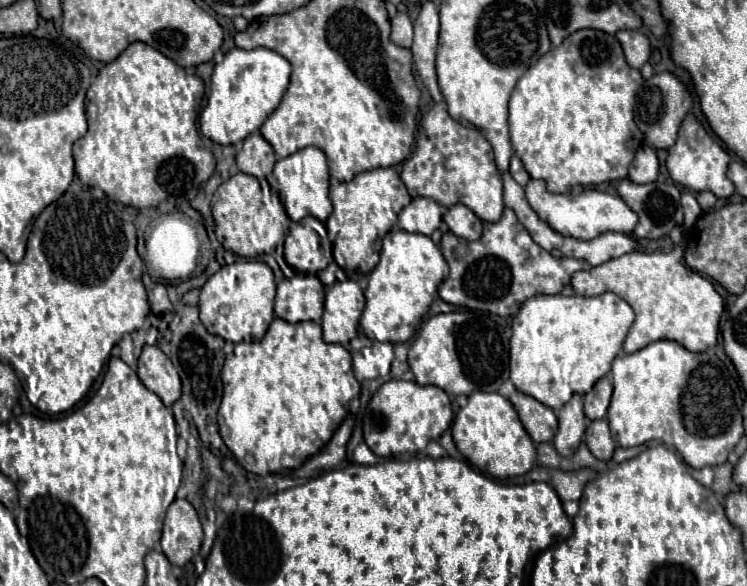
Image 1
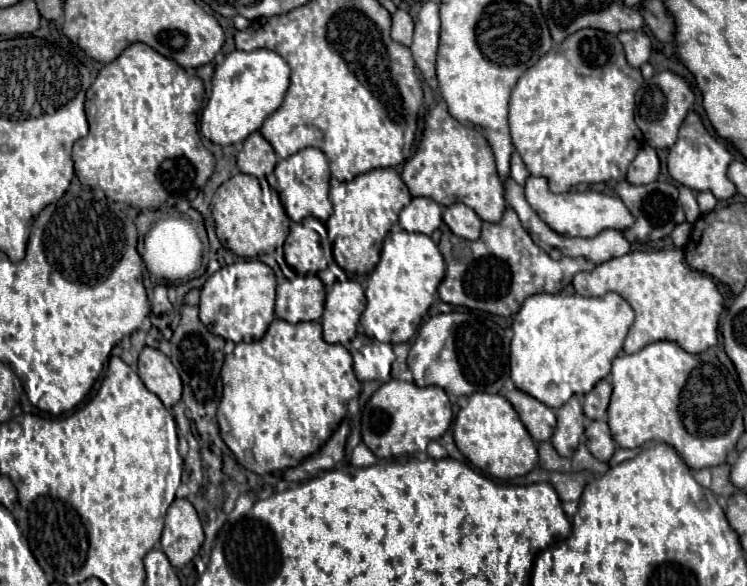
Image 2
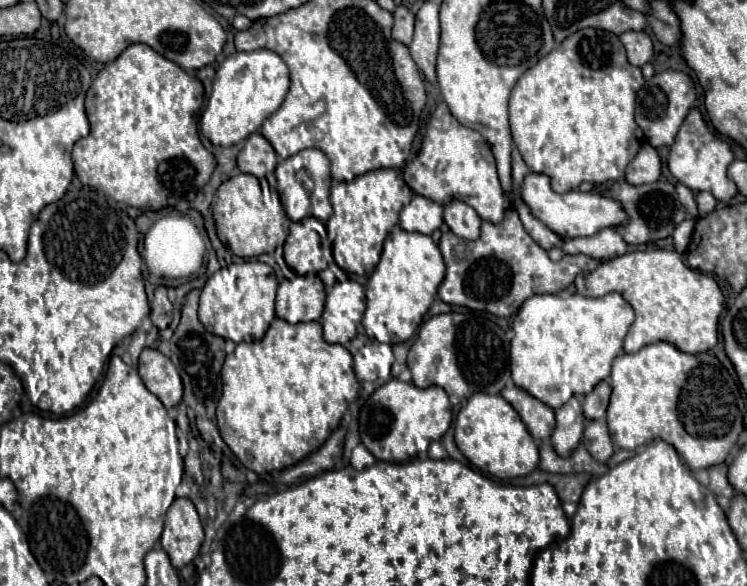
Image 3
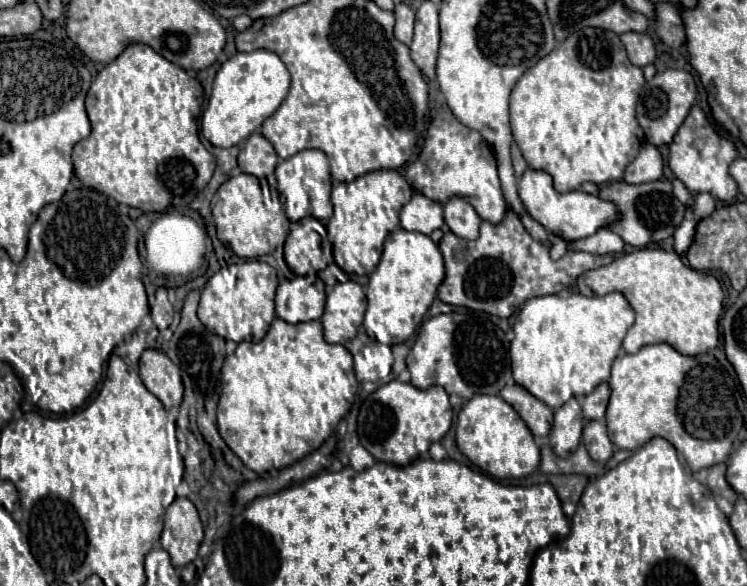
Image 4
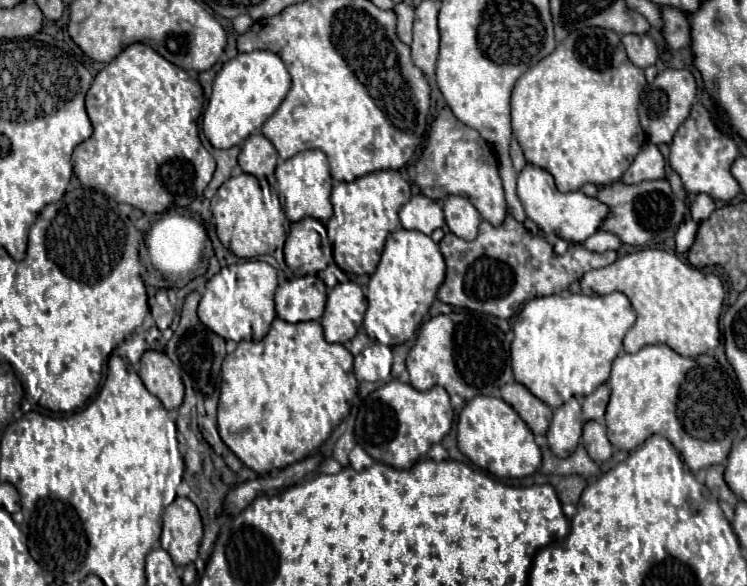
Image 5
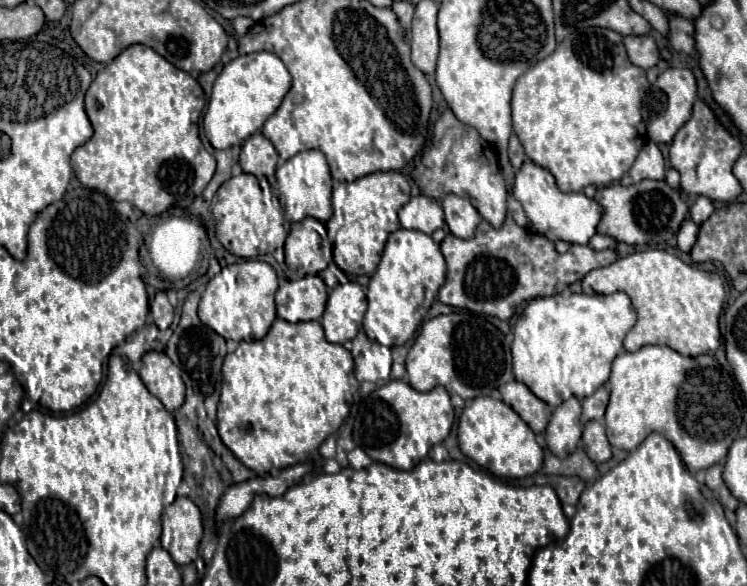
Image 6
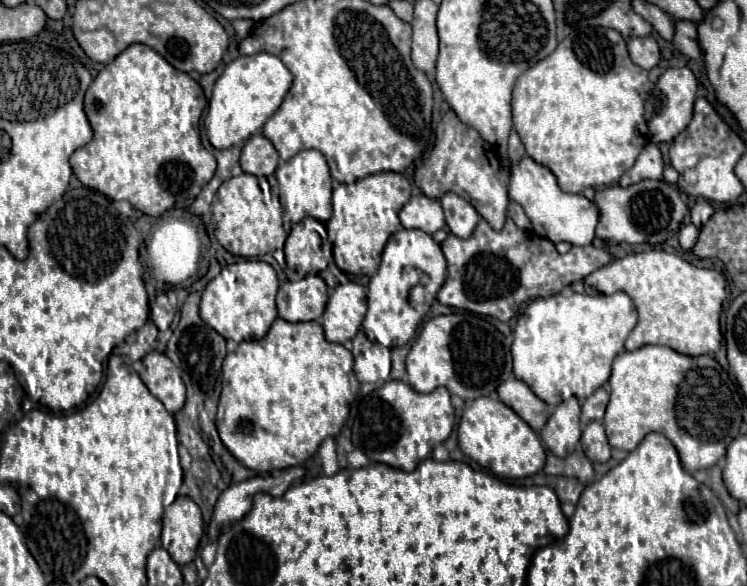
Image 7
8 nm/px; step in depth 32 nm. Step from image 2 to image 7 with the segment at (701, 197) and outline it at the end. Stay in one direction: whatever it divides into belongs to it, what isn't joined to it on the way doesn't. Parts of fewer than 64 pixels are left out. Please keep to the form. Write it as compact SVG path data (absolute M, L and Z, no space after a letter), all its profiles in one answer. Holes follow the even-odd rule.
M700 198L700 200L696 200L696 204L692 206L692 222L694 222L694 226L696 228L700 228L710 216L712 216L712 212L714 212L714 208L712 208L712 204L708 202L708 200L704 200L704 198Z

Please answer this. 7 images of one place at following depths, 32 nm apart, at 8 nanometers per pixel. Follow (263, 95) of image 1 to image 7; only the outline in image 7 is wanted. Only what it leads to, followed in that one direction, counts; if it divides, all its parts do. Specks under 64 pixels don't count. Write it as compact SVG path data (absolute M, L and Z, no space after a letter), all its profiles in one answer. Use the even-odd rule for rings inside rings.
M260 52L252 56L240 56L230 62L214 84L208 114L204 118L204 128L210 144L222 150L248 140L278 110L290 86L292 74L274 54Z

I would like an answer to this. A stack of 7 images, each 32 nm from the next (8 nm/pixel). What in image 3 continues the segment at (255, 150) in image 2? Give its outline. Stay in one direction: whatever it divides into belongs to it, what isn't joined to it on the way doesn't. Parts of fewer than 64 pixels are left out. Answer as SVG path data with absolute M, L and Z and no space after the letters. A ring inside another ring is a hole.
M260 132L250 134L244 142L244 148L238 154L240 172L264 180L274 172L276 164L278 164L278 156L270 146L270 142Z

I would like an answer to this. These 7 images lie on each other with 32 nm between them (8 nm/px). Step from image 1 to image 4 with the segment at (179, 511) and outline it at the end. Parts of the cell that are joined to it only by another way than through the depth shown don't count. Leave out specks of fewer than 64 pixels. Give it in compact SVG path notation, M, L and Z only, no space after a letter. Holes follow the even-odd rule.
M176 498L164 514L164 532L160 538L172 564L176 568L190 564L198 556L202 538L204 532L196 506L188 498Z

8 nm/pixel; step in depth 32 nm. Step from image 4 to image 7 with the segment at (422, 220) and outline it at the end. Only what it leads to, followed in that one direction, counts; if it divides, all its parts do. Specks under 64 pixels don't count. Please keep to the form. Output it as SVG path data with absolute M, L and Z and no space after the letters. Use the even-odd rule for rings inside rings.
M424 194L412 196L410 202L400 210L398 216L400 216L400 222L404 228L422 230L428 234L434 234L436 230L440 230L446 224L440 202L424 196Z

